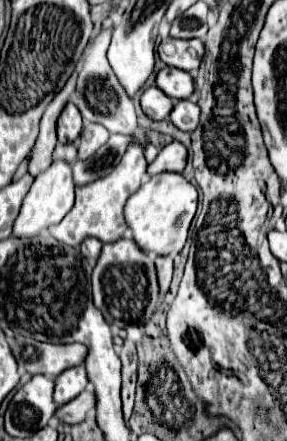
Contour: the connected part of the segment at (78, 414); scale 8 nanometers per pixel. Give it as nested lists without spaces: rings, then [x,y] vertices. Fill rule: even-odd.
[[[87,385],[87,389],[85,389],[81,395],[77,395],[73,401],[69,401],[69,403],[57,407],[55,417],[57,417],[59,421],[63,421],[65,425],[81,423],[81,421],[85,421],[87,413],[95,407],[95,403],[97,403],[95,391],[93,391],[91,385]]]

